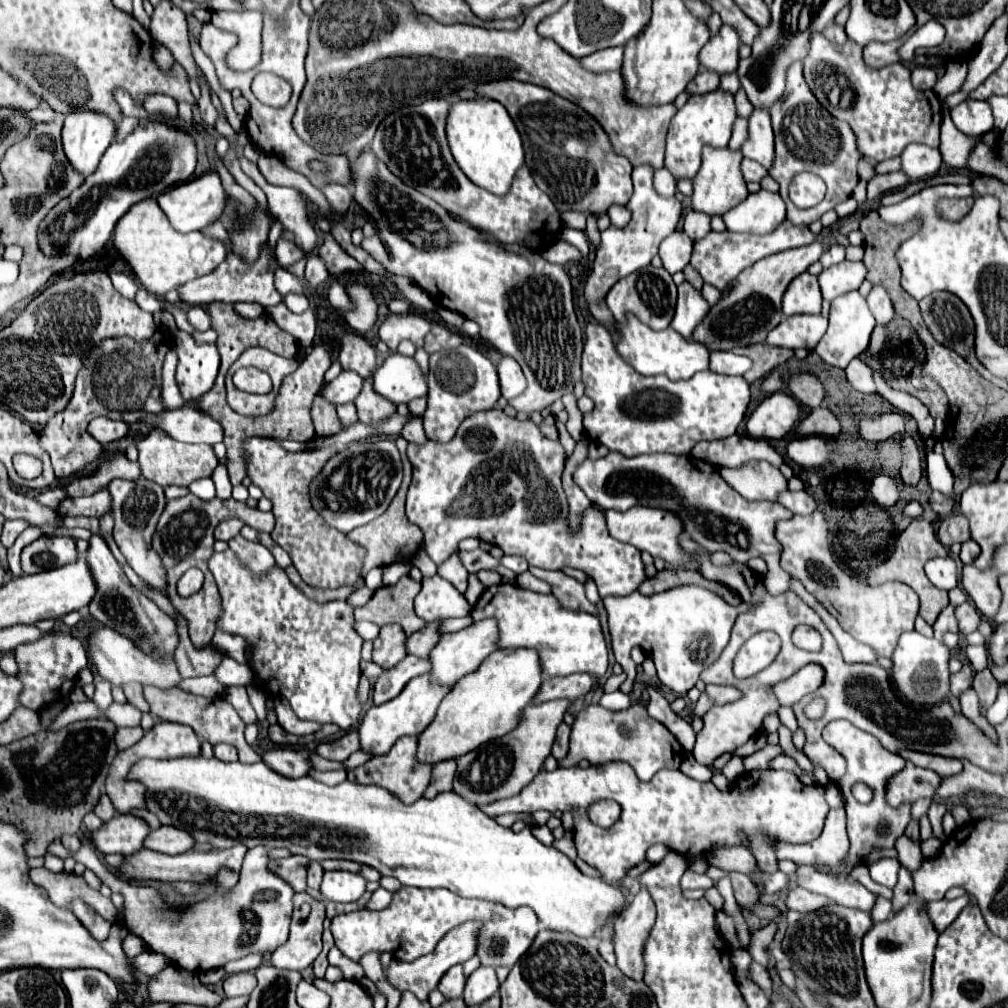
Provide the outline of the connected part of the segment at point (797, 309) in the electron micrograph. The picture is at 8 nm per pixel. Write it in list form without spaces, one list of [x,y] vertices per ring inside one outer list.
[[[808,272],[796,276],[786,288],[782,298],[784,316],[820,314],[820,306],[822,306],[822,296],[820,296],[818,280]]]

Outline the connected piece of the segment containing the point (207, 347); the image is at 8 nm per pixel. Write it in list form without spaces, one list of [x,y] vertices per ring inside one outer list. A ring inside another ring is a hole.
[[[178,330],[174,334],[174,348],[178,352],[176,380],[184,400],[202,396],[214,386],[220,354],[216,344],[200,344],[192,334]]]

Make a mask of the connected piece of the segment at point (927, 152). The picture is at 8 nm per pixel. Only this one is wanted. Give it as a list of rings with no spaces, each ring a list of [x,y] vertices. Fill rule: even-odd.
[[[908,144],[904,152],[900,154],[902,160],[902,172],[908,176],[910,182],[934,176],[942,166],[940,150],[928,148],[924,144]]]

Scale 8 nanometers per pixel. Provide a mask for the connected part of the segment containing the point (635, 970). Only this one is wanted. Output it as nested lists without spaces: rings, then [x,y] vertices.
[[[642,886],[634,900],[624,908],[624,912],[616,920],[614,934],[614,950],[618,958],[618,968],[624,976],[640,982],[644,976],[642,964],[642,946],[654,924],[656,906],[648,896],[648,890]]]

